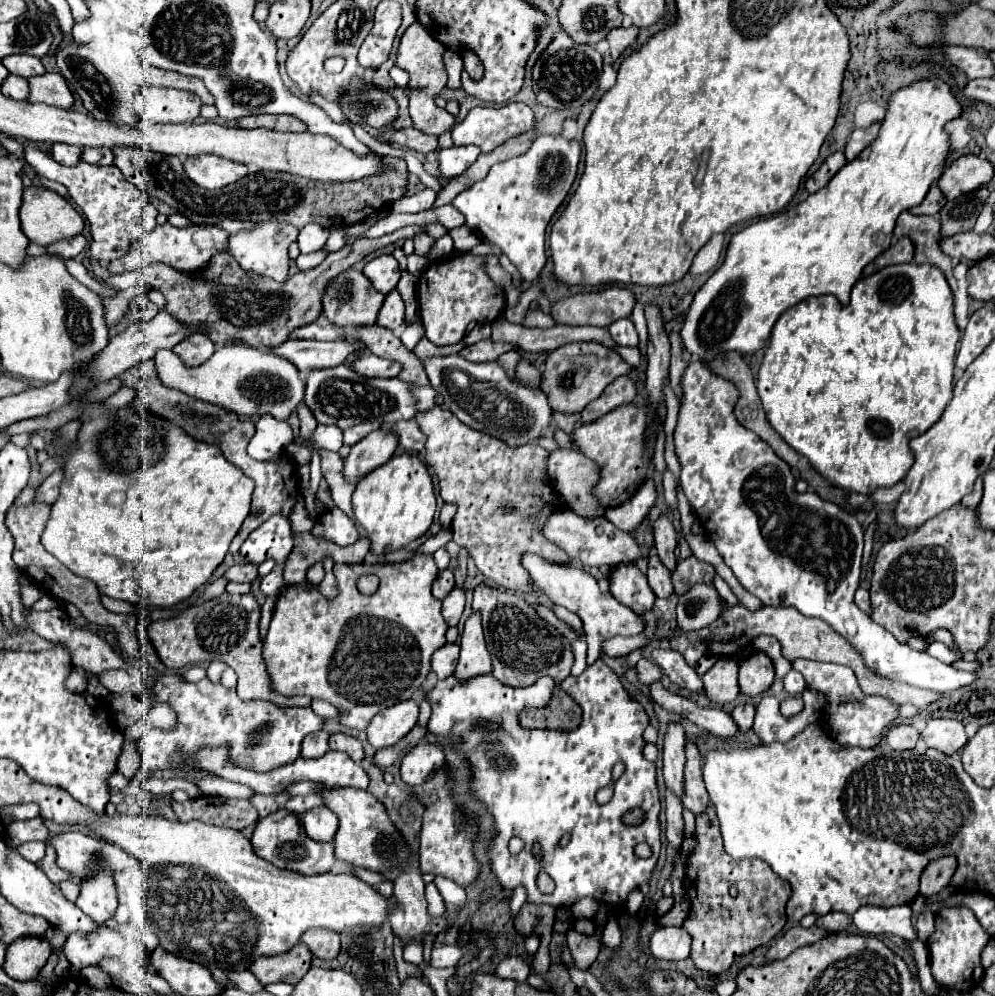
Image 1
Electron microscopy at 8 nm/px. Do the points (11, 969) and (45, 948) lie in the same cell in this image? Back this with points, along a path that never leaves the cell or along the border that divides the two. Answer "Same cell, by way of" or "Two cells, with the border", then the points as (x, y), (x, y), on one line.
Same cell, by way of (22, 966)

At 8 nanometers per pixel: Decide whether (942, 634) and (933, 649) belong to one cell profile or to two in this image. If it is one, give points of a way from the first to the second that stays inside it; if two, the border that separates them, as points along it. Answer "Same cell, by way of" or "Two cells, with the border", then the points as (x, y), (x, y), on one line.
Two cells, with the border (929, 642), (945, 643), (945, 645), (948, 645), (953, 651), (957, 652)

